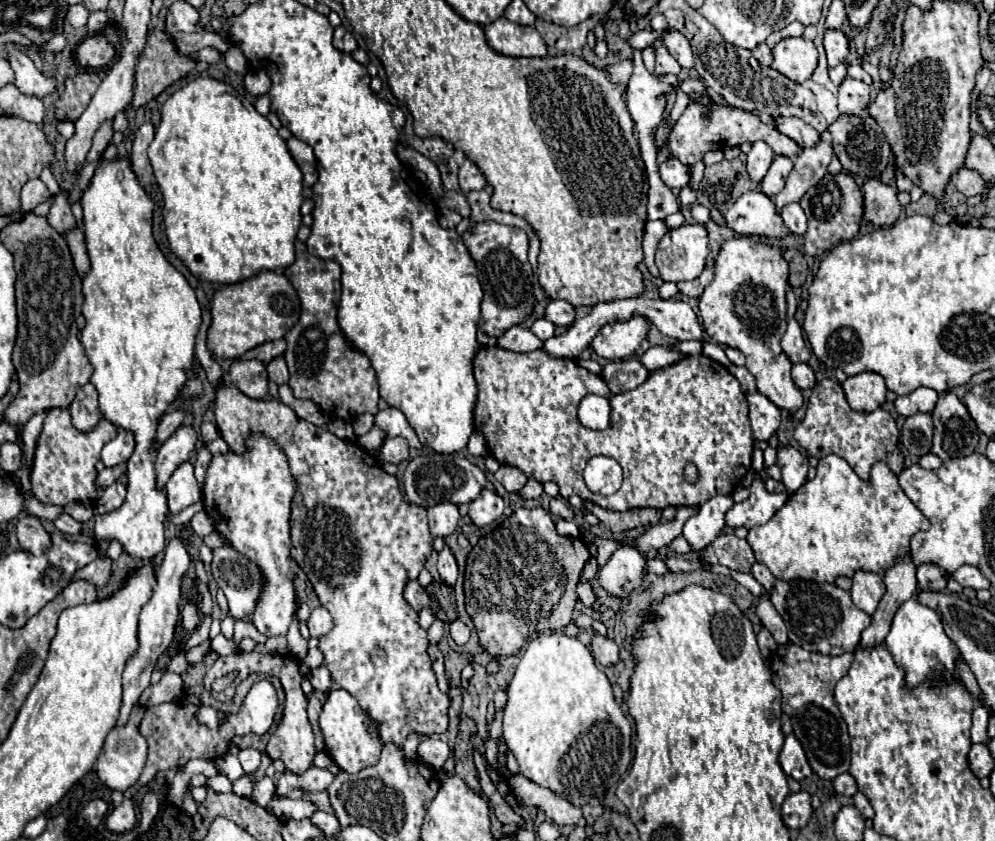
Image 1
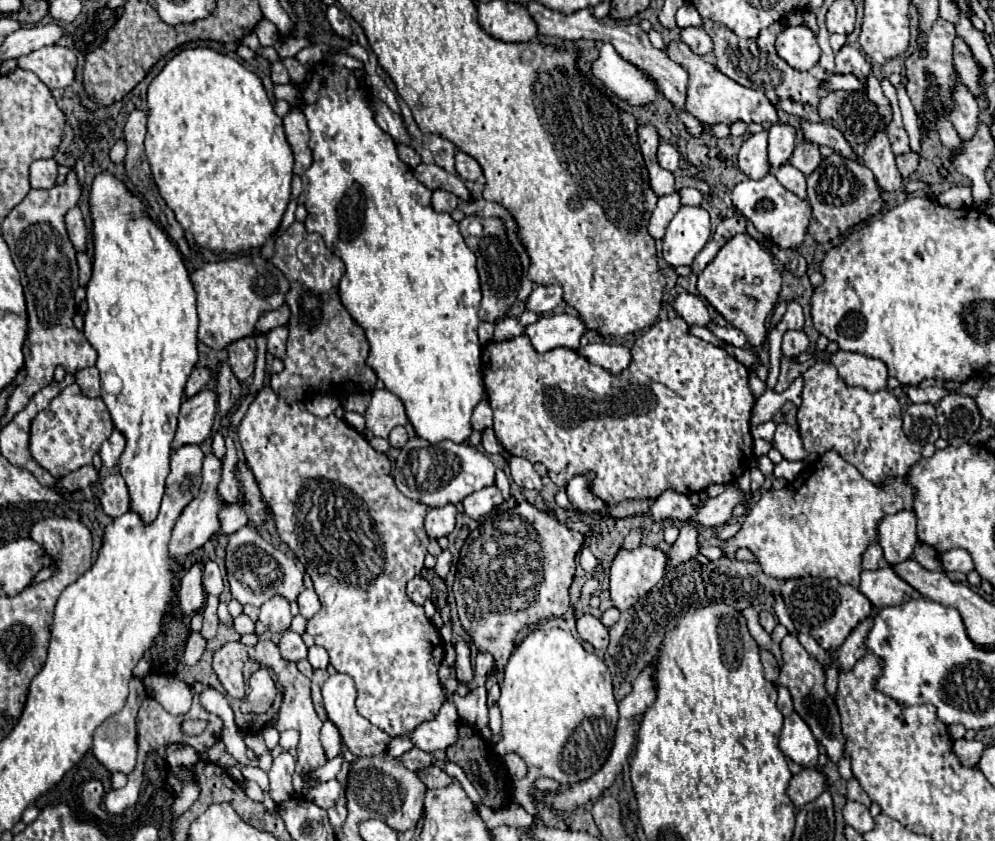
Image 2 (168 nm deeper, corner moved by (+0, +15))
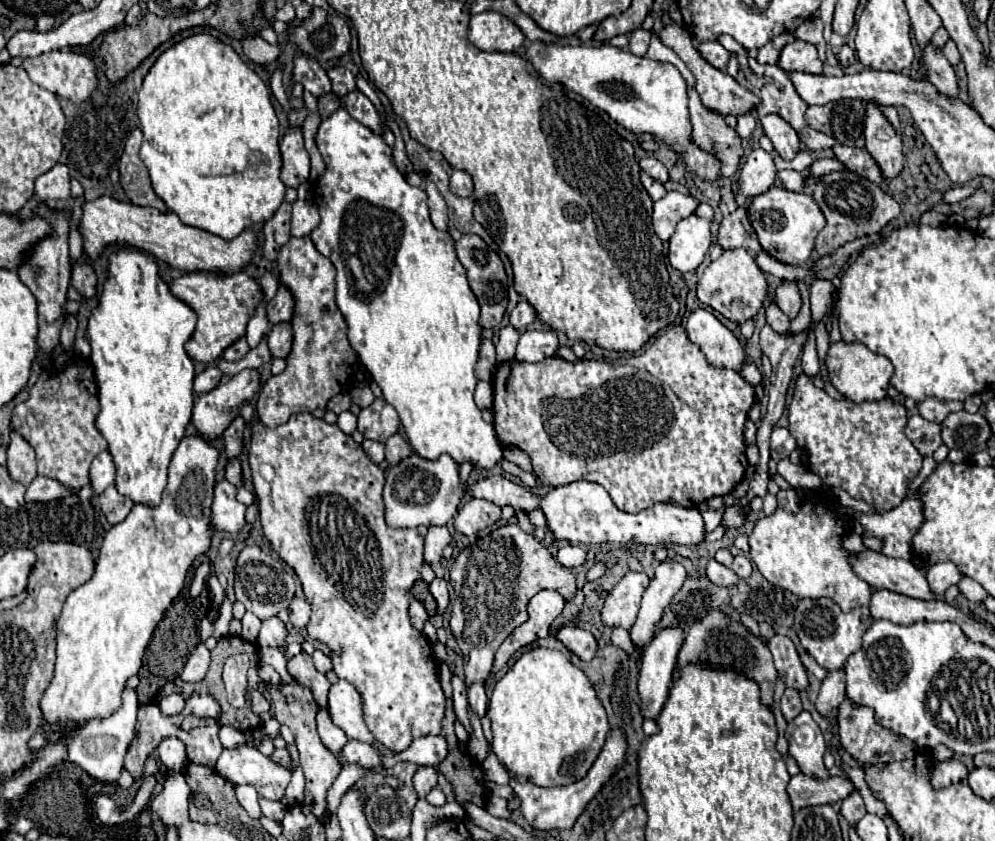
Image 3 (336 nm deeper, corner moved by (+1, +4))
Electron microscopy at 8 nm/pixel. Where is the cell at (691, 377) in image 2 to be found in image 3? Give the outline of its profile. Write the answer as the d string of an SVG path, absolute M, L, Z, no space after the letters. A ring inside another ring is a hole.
M681 325L667 327L655 341L649 345L649 349L643 351L639 357L629 357L629 359L619 359L615 363L609 361L597 361L597 359L579 359L579 361L565 361L559 357L549 357L539 363L517 363L517 361L507 361L503 363L495 377L493 377L493 387L495 387L495 401L493 401L493 411L495 411L495 431L501 441L501 445L507 447L519 447L529 453L531 463L533 463L533 473L541 483L547 483L551 487L567 485L573 481L593 481L599 483L607 489L611 495L613 503L621 511L643 511L653 507L655 503L673 503L679 507L699 507L703 501L715 497L715 495L727 495L733 491L737 481L741 483L745 475L745 439L743 439L743 427L747 421L747 411L755 401L755 391L749 383L741 379L739 373L735 371L719 371L711 367L703 355L699 355L699 347L687 339L687 333Z

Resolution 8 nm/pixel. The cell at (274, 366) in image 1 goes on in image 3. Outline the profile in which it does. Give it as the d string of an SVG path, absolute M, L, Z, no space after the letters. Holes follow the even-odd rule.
M277 323L273 325L273 331L267 339L271 355L273 357L281 357L285 359L291 351L291 343L293 343L293 331L291 331L291 323Z

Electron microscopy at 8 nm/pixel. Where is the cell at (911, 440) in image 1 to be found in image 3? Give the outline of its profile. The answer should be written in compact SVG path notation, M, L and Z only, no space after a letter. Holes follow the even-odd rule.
M921 415L909 417L907 427L905 427L905 435L915 445L915 449L925 457L931 457L933 451L943 443L941 441L941 425L931 423L931 421L923 419Z

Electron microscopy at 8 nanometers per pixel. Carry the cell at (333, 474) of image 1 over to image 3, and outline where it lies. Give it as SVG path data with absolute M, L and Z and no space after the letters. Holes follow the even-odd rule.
M297 413L291 415L291 419L275 429L265 427L263 423L255 423L253 425L253 437L251 437L251 449L249 449L249 463L251 463L251 475L253 475L253 485L255 485L255 495L257 495L257 503L261 509L259 521L263 527L263 533L267 537L267 541L273 545L273 549L277 551L277 555L289 565L293 567L295 575L299 577L301 585L303 585L303 593L307 603L311 605L311 619L307 625L307 633L311 639L319 641L321 645L325 645L333 655L333 671L337 673L339 679L345 679L349 683L353 683L361 697L363 697L363 713L365 713L365 723L369 727L369 731L373 733L375 741L381 743L385 749L401 753L405 751L413 739L421 737L421 735L441 735L441 719L445 713L445 695L443 689L439 685L439 677L437 677L437 663L431 651L429 641L415 631L415 627L409 621L409 591L413 587L413 583L419 579L421 575L421 567L423 567L423 539L425 539L425 529L417 527L417 529L393 529L387 527L385 523L385 507L383 507L383 483L385 483L385 475L383 471L365 455L365 451L361 449L359 443L353 441L351 435L345 435L337 425L329 425L323 419L313 417L311 413ZM263 465L269 465L273 469L273 479L271 477L263 477Z

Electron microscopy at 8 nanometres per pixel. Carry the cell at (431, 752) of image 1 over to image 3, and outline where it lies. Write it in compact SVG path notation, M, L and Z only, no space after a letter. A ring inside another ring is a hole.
M443 735L421 736L415 739L407 751L401 753L403 759L397 761L411 761L415 765L427 763L427 765L439 765L447 757L447 743Z

